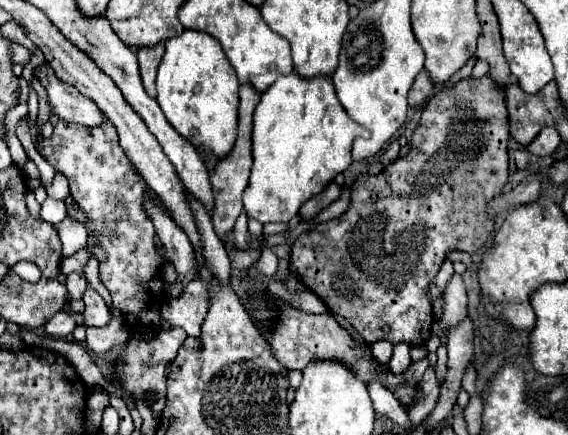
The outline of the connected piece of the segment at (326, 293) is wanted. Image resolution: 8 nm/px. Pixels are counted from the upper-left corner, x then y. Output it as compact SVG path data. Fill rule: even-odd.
M484 75L480 79L460 79L452 87L444 87L426 103L420 125L410 139L410 153L404 159L396 159L394 163L390 163L378 175L358 177L352 185L352 201L348 211L340 219L328 221L312 233L306 233L294 241L290 271L296 271L298 279L318 297L322 297L332 313L348 319L366 343L388 339L394 345L426 345L434 321L428 287L440 271L446 253L457 249L475 254L488 241L492 233L490 227L494 229L494 221L486 217L486 203L488 199L502 193L508 179L510 131L504 97L504 89L500 89L494 81L490 87L490 75ZM370 193L378 195L376 203L370 199ZM340 223L348 225L346 233L340 241L330 243L328 227ZM322 253L326 253L328 257L324 259ZM384 325L390 327L388 333L382 333Z

